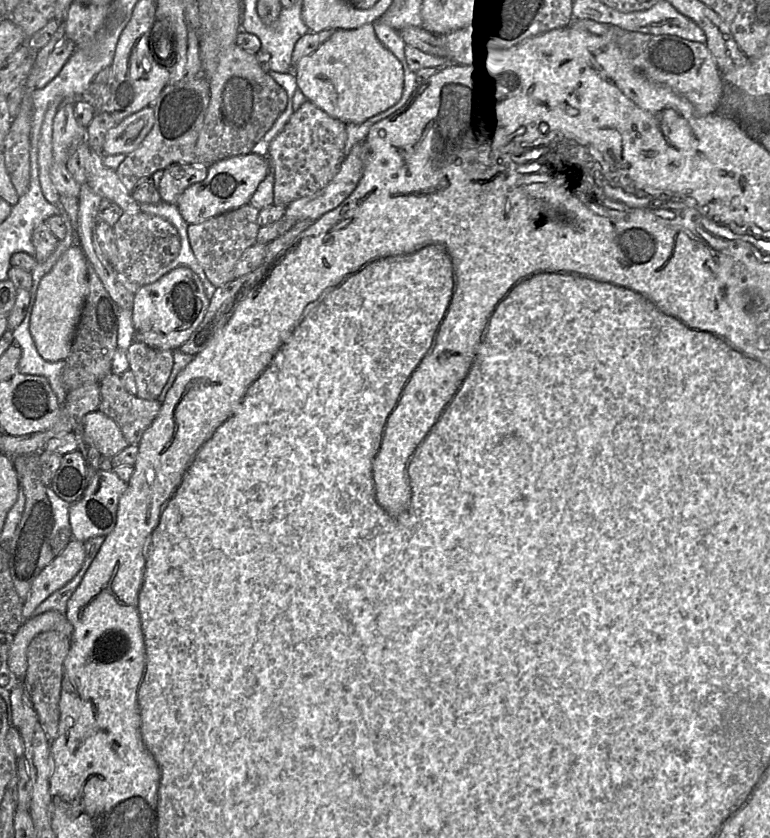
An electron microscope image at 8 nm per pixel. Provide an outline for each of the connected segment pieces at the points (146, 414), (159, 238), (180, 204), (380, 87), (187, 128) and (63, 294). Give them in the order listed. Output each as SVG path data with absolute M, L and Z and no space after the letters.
M113 372L101 380L100 394L99 412L119 425L130 445L138 445L144 432L158 415L162 403L141 399L129 393L121 382L121 376Z
M123 212L113 226L118 256L112 267L120 281L132 293L140 288L141 281L169 264L178 255L180 240L175 227L167 220L144 212L130 214Z
M249 153L218 161L208 167L206 178L189 186L178 198L176 206L188 224L198 224L209 218L249 204L259 184L271 172L267 157Z
M373 24L356 29L337 29L312 54L294 66L298 90L309 102L344 124L360 124L395 105L404 87L399 59L377 38Z
M204 76L185 79L164 87L149 105L155 118L151 131L134 151L126 155L115 170L118 179L129 193L142 179L149 178L159 170L164 170L172 164L191 164L209 100L209 84Z
M74 243L41 279L32 310L30 332L38 353L46 361L68 357L88 290L88 262L79 243Z

